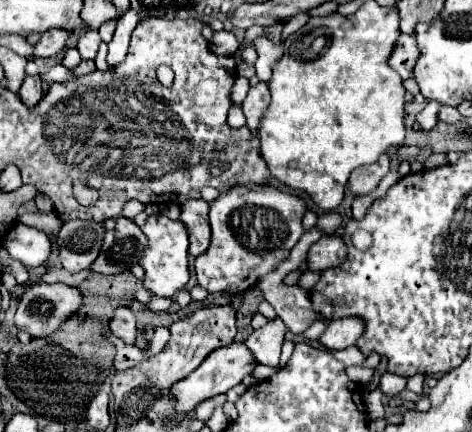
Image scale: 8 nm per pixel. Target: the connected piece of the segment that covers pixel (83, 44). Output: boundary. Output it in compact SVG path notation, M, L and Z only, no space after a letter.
M89 30L89 32L85 32L85 34L79 38L77 50L81 52L81 58L83 58L83 60L93 60L93 58L97 56L99 44L101 44L99 32L97 32L97 30Z

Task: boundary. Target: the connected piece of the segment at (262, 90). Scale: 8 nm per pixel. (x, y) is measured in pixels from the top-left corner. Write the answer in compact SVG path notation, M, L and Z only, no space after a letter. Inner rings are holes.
M259 82L257 86L253 86L247 94L247 98L243 100L241 108L243 108L243 114L247 118L247 128L251 132L257 132L257 126L259 126L259 120L261 120L261 114L265 112L269 104L269 88L265 82Z

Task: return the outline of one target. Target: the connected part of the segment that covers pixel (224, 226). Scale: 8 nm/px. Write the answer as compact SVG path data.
M235 186L223 192L209 204L209 224L211 224L209 248L205 254L195 258L195 274L199 286L203 286L207 292L229 292L229 294L253 288L257 278L265 276L279 262L287 260L289 250L303 236L303 226L301 226L303 214L305 214L305 204L301 198L285 194L271 186L259 186L259 188Z

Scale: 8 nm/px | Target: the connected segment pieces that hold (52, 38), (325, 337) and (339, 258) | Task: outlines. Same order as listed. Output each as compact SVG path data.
M47 30L41 34L41 40L35 44L35 58L49 58L55 56L59 52L63 52L67 38L71 36L71 32L67 30Z
M357 318L333 320L333 322L329 322L327 330L319 336L317 342L325 350L343 350L357 342L357 338L361 336L361 330L365 330L365 322L361 322Z
M323 236L307 252L309 270L327 270L335 268L347 258L347 246L341 236Z

